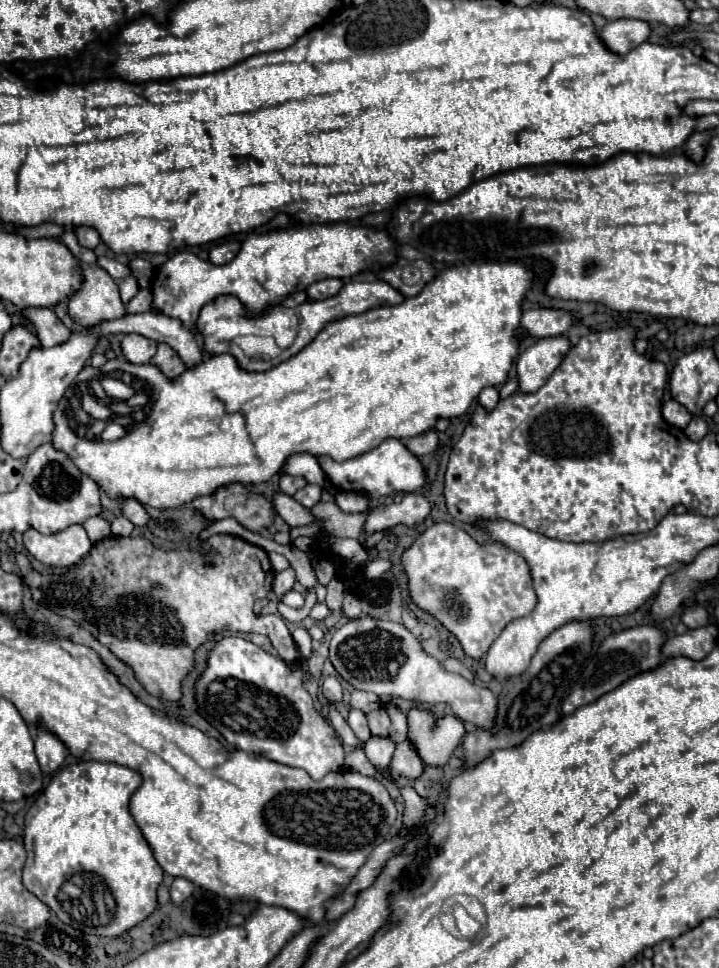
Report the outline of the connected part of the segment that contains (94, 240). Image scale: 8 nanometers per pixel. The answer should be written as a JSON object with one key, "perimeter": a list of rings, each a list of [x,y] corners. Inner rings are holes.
{"perimeter":[[[79,226],[79,228],[75,228],[75,236],[77,236],[77,240],[79,240],[81,246],[91,248],[91,250],[101,242],[101,240],[99,240],[99,234],[97,234],[93,228],[83,228],[83,226]]]}

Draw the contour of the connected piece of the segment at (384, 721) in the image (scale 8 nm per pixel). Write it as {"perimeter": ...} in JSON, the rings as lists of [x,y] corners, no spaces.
{"perimeter":[[[383,708],[373,710],[371,714],[367,714],[367,718],[369,718],[369,728],[371,728],[373,736],[387,736],[387,728],[389,728],[391,720]]]}

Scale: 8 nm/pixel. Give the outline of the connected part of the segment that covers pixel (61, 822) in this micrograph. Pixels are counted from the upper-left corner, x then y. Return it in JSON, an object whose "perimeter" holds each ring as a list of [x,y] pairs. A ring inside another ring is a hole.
{"perimeter":[[[75,762],[53,774],[25,816],[25,888],[43,900],[43,904],[47,904],[61,922],[71,924],[87,934],[119,936],[145,920],[157,906],[157,888],[163,882],[163,870],[155,856],[151,856],[153,850],[129,812],[129,800],[139,786],[141,774],[137,770],[111,762]],[[77,874],[81,874],[81,880],[73,882],[77,888],[81,888],[81,894],[79,898],[73,898],[69,896],[71,892],[65,892],[65,884]]]}

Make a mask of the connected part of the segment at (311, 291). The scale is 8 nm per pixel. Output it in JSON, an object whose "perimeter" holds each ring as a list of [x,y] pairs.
{"perimeter":[[[325,278],[325,280],[319,280],[319,282],[311,284],[311,286],[307,286],[305,292],[307,292],[307,296],[311,300],[325,300],[325,298],[335,296],[341,290],[341,286],[343,286],[341,280],[337,280],[337,278]]]}

